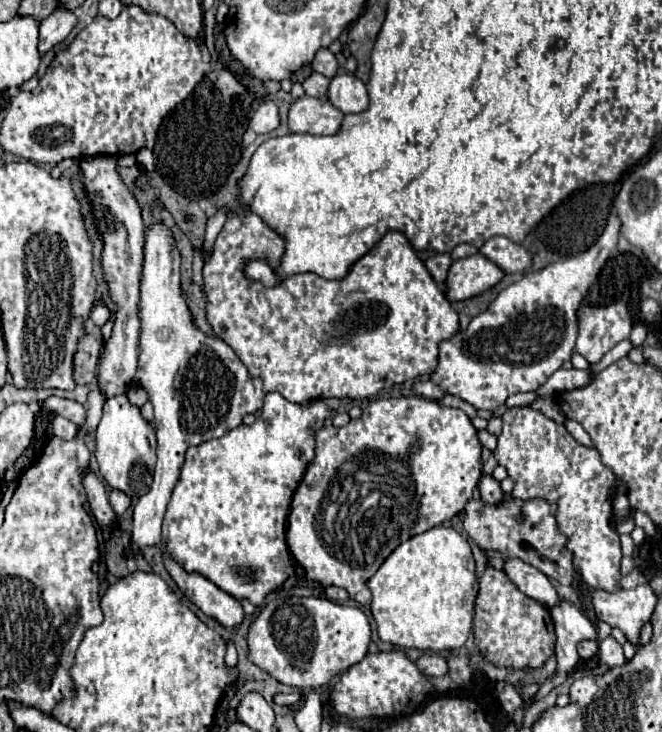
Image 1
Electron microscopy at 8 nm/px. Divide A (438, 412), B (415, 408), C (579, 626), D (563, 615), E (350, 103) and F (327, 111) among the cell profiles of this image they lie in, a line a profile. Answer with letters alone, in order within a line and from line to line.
A B
C D
E
F

